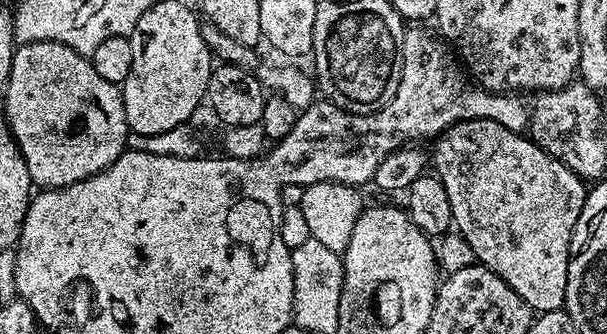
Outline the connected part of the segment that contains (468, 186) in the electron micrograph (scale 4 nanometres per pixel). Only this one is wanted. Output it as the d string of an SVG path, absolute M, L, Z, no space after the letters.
M481 117L467 118L464 123L454 123L449 129L437 136L434 147L434 167L439 179L441 179L444 189L448 189L448 201L452 201L452 217L456 231L464 236L468 244L472 247L472 253L481 266L492 269L507 285L522 298L535 312L560 311L563 310L566 301L566 286L568 285L568 261L570 260L570 242L572 233L576 229L576 221L584 209L584 201L588 190L587 184L577 175L568 169L560 161L553 159L540 144L525 134L515 130L509 131L502 124L497 124L495 120L484 120Z

